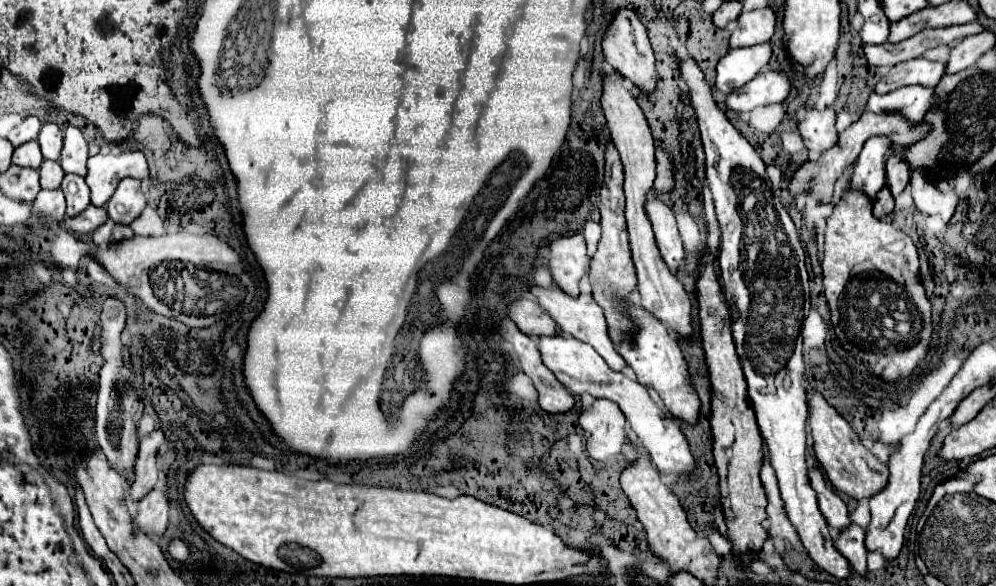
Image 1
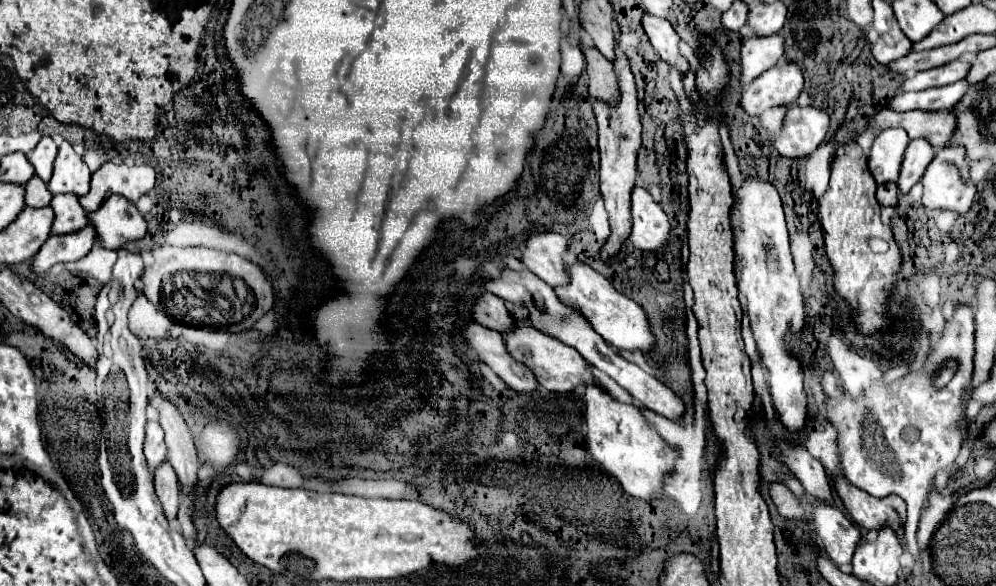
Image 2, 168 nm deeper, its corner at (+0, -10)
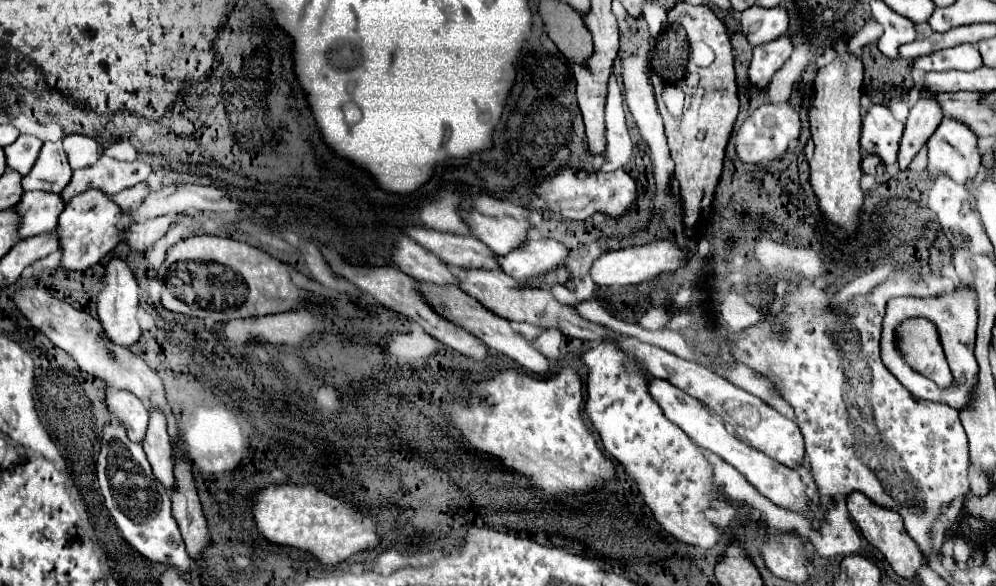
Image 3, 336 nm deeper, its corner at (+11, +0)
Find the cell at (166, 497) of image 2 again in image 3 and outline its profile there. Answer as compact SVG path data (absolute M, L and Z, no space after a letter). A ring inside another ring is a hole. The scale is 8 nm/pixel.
M150 407L150 425L148 425L148 433L142 441L142 447L146 451L146 457L152 465L156 479L160 479L160 483L170 491L174 485L172 445L168 439L168 433L166 433L166 419L154 407Z

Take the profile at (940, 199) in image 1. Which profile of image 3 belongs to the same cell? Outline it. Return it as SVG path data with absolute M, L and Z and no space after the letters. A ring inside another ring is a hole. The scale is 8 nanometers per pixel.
M942 119L942 123L932 133L926 145L928 145L928 165L926 165L928 177L934 179L940 175L948 175L958 185L966 185L976 177L980 167L980 153L976 149L976 135L966 125L954 119Z

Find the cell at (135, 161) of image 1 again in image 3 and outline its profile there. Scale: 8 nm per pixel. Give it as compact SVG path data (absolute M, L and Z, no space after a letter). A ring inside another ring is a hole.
M102 155L92 167L74 171L72 181L60 195L64 201L70 201L72 197L88 189L100 189L108 195L116 195L122 189L128 189L132 185L146 181L150 171L152 171L150 165L140 159L128 163L128 161L118 161L118 159Z

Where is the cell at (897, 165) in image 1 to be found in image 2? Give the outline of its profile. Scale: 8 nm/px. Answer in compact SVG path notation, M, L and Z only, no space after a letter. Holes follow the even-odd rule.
M913 139L905 151L901 175L897 181L897 187L901 193L909 193L911 187L923 177L927 165L933 161L935 151L933 145L927 139Z

